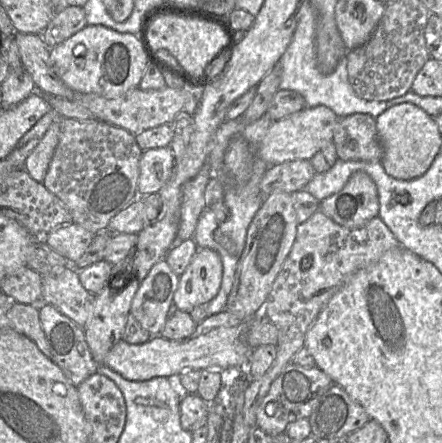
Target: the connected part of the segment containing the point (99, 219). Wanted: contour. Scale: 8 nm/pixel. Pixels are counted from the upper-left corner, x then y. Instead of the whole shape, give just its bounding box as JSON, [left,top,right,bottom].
[42,119,142,234]

